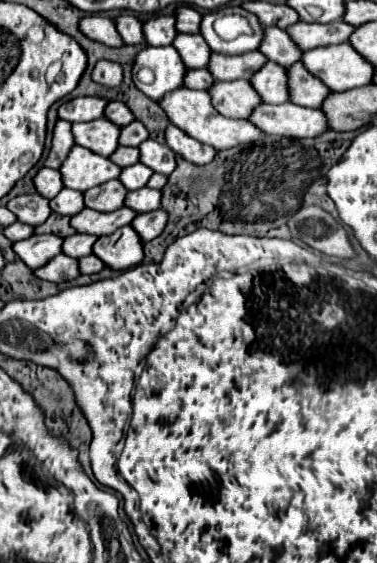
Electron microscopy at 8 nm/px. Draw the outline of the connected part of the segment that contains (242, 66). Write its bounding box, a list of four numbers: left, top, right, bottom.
[207,51,267,81]

